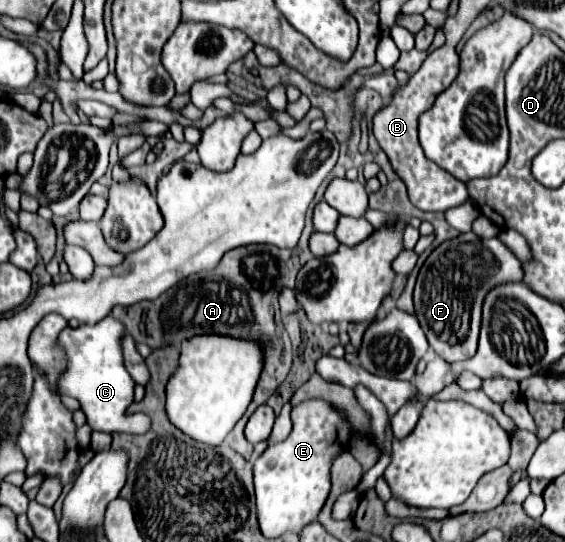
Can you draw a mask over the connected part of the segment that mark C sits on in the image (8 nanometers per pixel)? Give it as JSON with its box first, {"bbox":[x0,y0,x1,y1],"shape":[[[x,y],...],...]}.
{"bbox":[58,315,151,435],"shape":[[[112,315],[94,325],[80,325],[76,329],[66,327],[58,335],[58,347],[66,355],[66,369],[58,379],[58,393],[78,399],[80,409],[94,431],[140,435],[150,429],[151,420],[143,413],[126,415],[128,405],[134,401],[134,381],[128,377],[122,359],[120,339],[124,337],[124,331],[124,325]]]}

